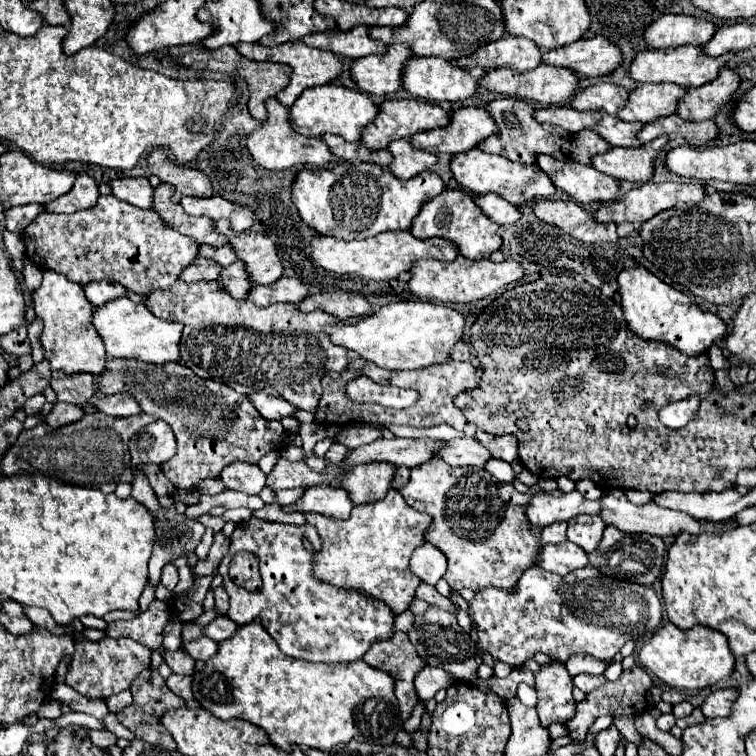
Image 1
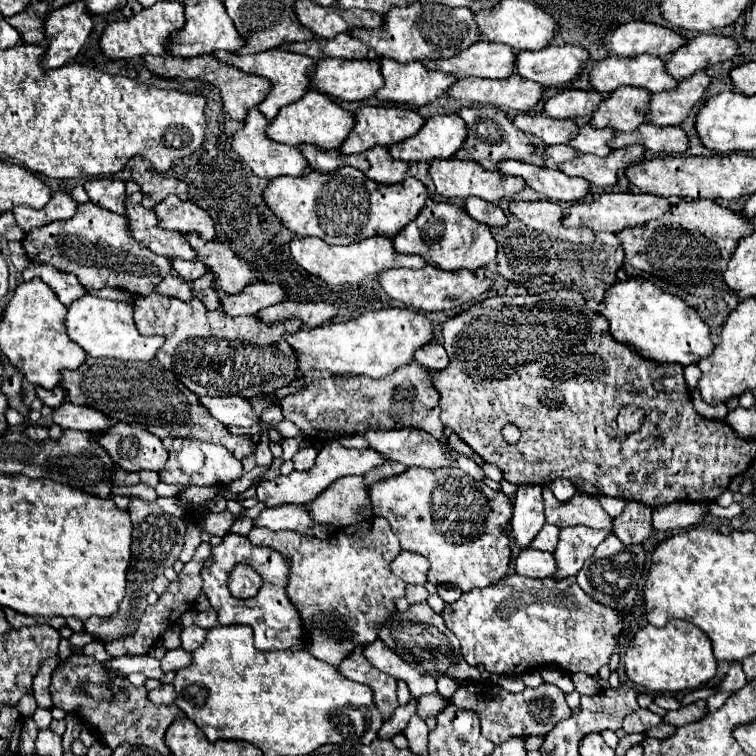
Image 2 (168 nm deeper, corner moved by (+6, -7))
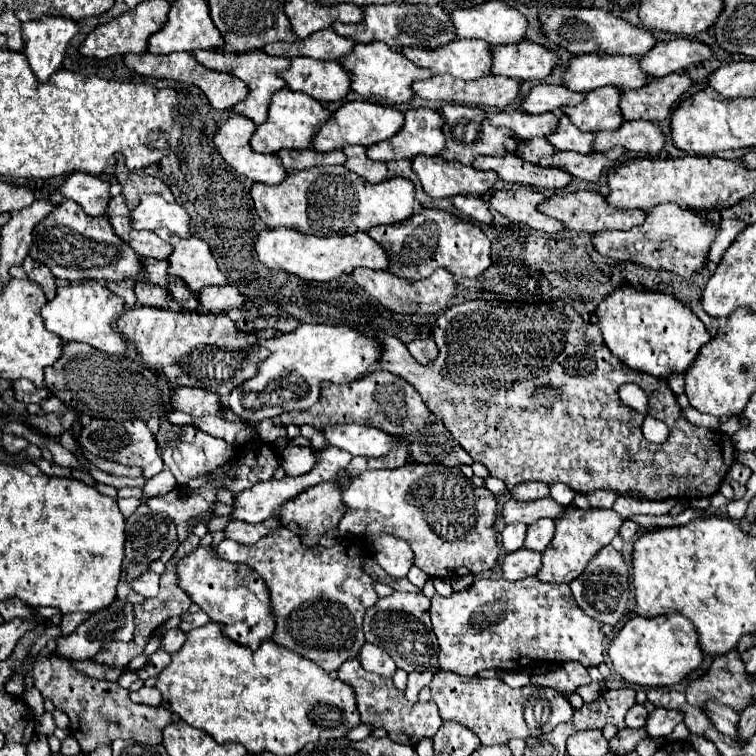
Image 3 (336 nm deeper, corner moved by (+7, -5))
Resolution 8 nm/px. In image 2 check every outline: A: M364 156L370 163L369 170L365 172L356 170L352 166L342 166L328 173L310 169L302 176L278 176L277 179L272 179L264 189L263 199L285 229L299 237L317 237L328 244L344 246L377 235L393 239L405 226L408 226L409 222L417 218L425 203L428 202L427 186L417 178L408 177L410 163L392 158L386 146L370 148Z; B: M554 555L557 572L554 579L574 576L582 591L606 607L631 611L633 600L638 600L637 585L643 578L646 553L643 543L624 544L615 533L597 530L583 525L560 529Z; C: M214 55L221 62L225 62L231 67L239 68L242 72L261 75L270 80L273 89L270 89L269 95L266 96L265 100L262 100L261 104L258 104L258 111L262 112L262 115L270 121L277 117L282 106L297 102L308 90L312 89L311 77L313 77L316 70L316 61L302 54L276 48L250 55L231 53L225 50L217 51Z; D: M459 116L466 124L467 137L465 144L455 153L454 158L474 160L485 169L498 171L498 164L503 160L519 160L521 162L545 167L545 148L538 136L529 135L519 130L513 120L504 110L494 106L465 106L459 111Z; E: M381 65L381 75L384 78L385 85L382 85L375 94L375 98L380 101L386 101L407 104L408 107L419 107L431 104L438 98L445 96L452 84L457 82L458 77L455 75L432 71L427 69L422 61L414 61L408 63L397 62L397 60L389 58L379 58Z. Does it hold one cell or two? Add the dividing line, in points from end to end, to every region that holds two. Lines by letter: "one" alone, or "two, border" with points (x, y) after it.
A: two, border (363, 172), (371, 179), (387, 184), (395, 183), (407, 177)
B: two, border (610, 533), (583, 563), (575, 574), (576, 576)
C: one
D: one
E: one

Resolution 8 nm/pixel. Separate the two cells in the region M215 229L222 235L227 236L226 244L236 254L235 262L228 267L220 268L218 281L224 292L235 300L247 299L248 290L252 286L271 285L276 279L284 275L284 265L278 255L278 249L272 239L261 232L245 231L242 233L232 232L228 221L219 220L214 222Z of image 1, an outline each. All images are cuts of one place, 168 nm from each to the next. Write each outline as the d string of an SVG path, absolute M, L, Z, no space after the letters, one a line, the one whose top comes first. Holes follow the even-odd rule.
M228 221L214 222L215 229L227 236L226 244L236 254L236 260L244 264L252 286L271 285L284 275L284 265L272 239L261 232L232 232Z
M238 260L228 267L220 268L218 281L224 292L228 292L228 296L235 300L247 299L248 290L252 288L244 264Z

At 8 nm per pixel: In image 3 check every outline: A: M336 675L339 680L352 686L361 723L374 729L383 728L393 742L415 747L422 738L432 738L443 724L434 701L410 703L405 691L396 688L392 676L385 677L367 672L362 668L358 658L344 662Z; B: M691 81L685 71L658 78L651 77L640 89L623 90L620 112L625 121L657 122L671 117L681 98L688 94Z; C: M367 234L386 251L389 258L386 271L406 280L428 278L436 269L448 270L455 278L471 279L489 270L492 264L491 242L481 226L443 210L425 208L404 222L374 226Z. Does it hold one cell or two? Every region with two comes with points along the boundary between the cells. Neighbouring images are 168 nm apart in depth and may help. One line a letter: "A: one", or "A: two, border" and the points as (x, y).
A: one
B: one
C: one

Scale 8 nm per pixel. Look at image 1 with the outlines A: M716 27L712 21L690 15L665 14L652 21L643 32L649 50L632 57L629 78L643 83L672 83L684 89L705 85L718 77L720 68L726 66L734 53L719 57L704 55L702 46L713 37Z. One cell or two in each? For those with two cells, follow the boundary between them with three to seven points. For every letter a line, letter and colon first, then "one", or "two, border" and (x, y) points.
A: two, border (701, 47), (692, 44), (682, 44), (660, 49), (650, 48)

